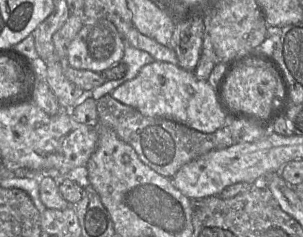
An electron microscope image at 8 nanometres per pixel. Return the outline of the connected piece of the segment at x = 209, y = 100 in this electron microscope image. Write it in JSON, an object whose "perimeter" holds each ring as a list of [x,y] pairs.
{"perimeter":[[[154,61],[145,65],[134,79],[120,85],[110,94],[144,116],[173,120],[202,133],[213,133],[228,123],[210,83],[197,78],[194,72],[169,62]]]}

